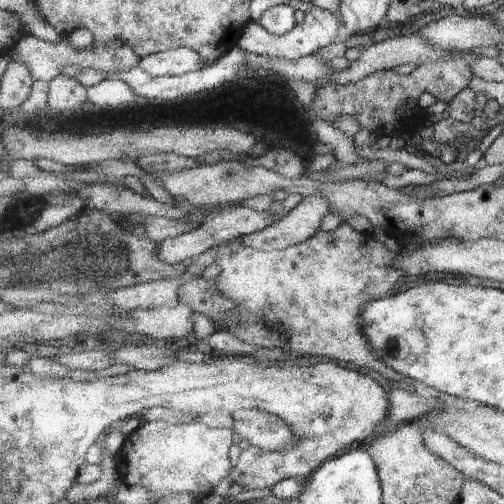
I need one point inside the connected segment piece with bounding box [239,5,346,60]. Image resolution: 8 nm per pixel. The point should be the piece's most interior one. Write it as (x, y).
(320, 28)

